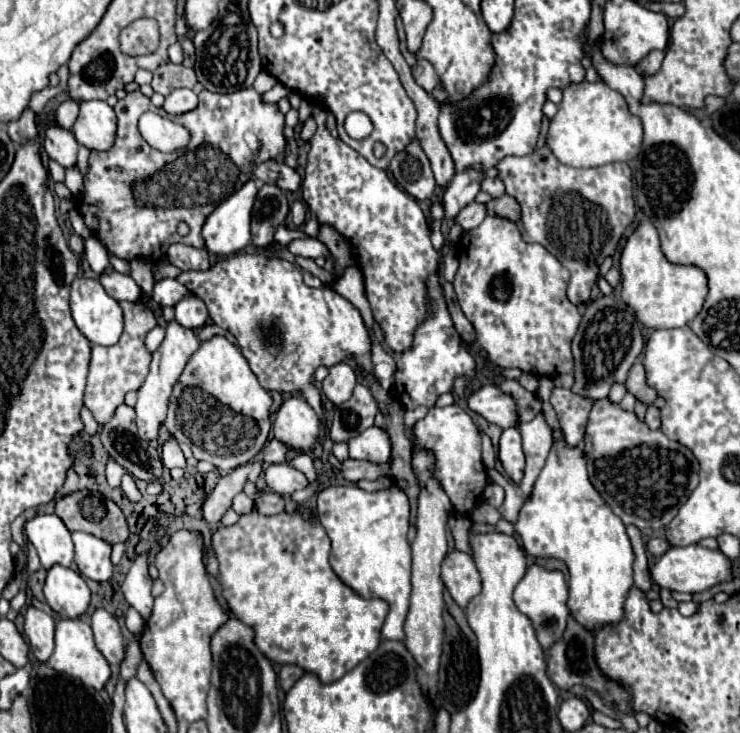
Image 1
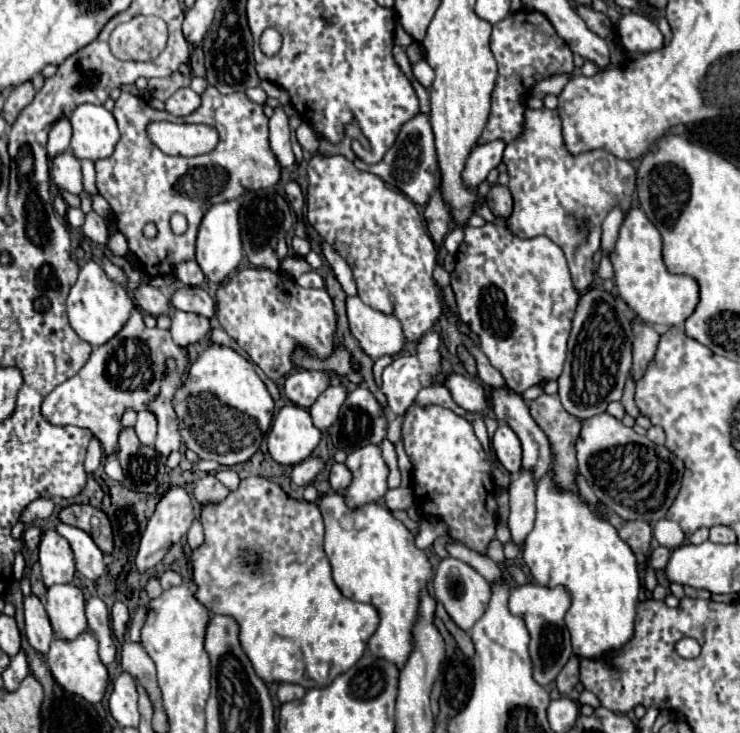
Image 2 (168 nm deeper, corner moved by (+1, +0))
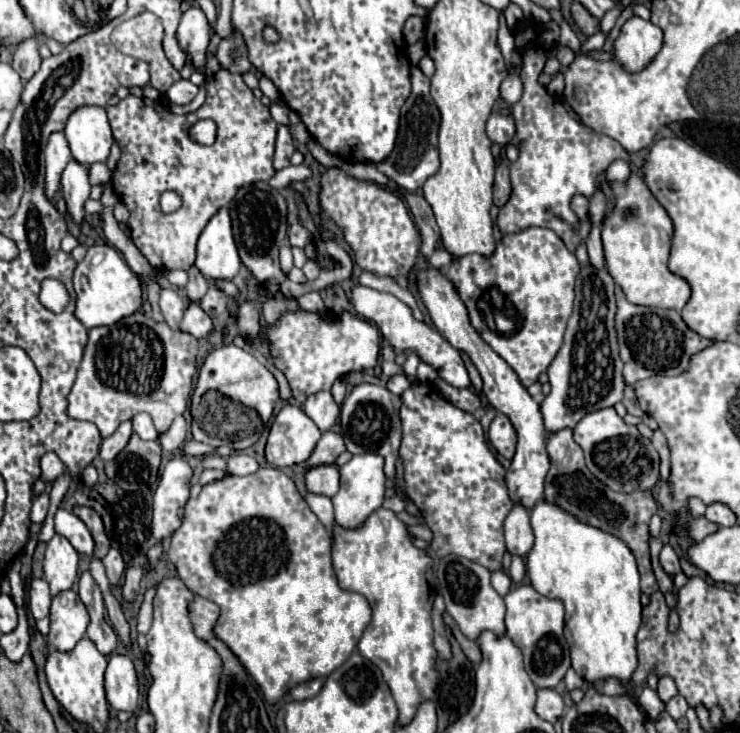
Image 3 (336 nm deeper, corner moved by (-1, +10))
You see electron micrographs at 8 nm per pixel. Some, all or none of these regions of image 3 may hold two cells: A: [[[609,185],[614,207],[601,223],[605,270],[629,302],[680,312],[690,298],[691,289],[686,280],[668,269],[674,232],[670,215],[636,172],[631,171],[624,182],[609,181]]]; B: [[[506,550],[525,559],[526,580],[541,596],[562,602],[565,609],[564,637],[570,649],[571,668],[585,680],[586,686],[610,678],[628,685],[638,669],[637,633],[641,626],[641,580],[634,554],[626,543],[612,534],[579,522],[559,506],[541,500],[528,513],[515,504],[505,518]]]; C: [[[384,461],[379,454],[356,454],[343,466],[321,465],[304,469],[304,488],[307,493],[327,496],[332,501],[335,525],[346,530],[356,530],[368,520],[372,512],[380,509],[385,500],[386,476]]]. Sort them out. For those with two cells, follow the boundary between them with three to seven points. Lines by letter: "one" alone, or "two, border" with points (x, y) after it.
A: one
B: two, border (529, 513), (533, 544), (525, 558)
C: two, border (339, 467), (339, 486), (331, 496), (331, 499)

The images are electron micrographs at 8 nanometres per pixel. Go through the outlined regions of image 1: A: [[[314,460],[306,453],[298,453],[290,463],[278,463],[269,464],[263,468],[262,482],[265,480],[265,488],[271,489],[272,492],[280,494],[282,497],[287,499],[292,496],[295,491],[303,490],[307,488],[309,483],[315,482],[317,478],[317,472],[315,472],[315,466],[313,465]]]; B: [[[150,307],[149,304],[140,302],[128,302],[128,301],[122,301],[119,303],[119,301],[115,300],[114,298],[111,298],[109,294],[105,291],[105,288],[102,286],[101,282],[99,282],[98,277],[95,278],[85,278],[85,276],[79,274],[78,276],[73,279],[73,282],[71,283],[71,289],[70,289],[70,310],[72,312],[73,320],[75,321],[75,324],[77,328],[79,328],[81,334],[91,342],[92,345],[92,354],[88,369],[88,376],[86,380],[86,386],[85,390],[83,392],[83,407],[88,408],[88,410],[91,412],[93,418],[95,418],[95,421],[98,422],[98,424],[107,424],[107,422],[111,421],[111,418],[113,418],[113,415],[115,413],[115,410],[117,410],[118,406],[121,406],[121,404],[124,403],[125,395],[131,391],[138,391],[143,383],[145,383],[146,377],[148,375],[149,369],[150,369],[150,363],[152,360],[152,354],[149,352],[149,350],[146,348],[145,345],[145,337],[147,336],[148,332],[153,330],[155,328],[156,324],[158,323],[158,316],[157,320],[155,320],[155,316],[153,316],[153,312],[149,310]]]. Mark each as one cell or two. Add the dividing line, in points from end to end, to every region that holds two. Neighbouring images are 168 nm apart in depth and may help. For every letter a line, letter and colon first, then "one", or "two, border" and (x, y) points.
A: two, border (290, 462), (300, 471), (310, 482)
B: two, border (120, 303), (123, 314), (123, 329), (117, 341), (108, 346), (92, 345)

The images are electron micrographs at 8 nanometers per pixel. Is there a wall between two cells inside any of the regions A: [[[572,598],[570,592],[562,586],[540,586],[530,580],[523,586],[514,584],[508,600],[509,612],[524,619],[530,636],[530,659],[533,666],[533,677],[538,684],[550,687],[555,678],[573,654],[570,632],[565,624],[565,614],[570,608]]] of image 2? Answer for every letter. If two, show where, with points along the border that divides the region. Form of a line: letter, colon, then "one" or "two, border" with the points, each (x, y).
A: one

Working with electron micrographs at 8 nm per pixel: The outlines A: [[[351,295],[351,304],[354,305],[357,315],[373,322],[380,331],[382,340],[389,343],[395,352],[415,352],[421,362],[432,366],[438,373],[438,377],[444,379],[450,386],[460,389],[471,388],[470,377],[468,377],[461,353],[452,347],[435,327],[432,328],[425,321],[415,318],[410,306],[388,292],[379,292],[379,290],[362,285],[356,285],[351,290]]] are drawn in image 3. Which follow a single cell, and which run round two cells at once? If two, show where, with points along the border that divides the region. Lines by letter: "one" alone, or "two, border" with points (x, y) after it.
A: one

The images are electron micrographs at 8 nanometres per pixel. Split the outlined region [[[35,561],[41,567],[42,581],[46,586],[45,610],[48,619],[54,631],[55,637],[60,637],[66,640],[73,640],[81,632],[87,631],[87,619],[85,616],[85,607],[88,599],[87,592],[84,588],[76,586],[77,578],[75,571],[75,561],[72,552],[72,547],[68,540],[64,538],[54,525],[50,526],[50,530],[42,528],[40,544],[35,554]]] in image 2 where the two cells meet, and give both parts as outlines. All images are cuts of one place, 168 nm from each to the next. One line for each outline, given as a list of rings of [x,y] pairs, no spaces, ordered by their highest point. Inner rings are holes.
[[[54,525],[50,530],[42,528],[40,544],[35,554],[35,561],[41,567],[42,581],[46,589],[54,584],[67,584],[76,582],[75,561],[72,547]]]
[[[78,583],[54,584],[46,591],[45,610],[48,619],[54,631],[55,637],[66,640],[73,640],[81,632],[87,631],[87,619],[85,616],[85,607],[88,599],[87,592],[84,588],[78,588]]]

